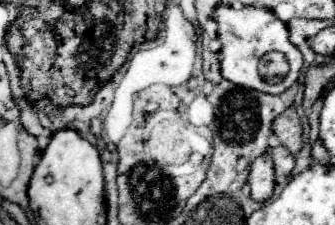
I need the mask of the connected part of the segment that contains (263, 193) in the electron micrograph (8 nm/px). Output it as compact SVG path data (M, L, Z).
M261 154L251 164L251 172L247 178L251 186L251 198L253 200L267 200L273 194L275 188L275 170L273 170L273 158L269 154Z

